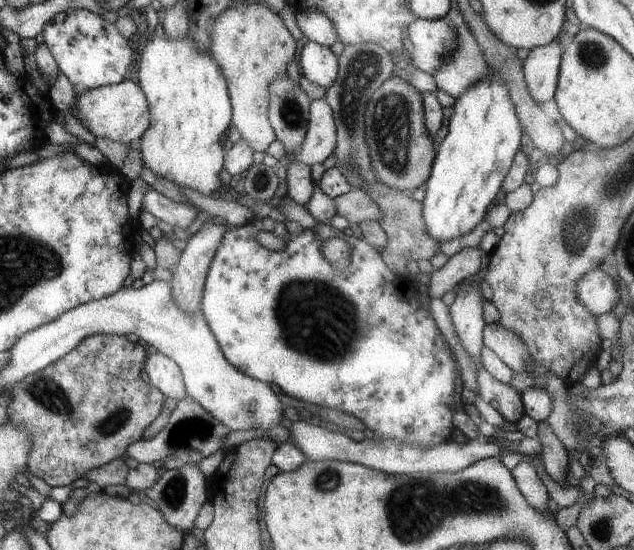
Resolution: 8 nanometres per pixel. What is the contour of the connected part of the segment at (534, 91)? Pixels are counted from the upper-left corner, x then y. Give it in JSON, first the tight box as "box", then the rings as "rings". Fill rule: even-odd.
{"box":[522,41,563,103],"rings":[[[554,41],[553,43],[532,49],[528,58],[522,62],[527,89],[535,103],[545,103],[554,98],[558,86],[558,75],[563,52],[562,46]]]}

